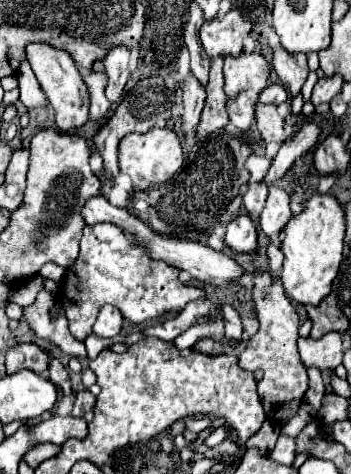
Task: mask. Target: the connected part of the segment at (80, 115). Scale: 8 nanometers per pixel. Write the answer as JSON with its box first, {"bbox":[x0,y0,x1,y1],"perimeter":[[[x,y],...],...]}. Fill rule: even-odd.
{"bbox":[25,42,89,132],"perimeter":[[[35,42],[25,46],[25,56],[27,56],[27,60],[29,60],[39,84],[41,84],[41,90],[45,92],[49,104],[55,110],[59,130],[69,132],[73,128],[83,126],[89,120],[89,94],[87,94],[87,86],[83,84],[79,70],[75,68],[73,58],[65,50],[57,50],[53,46],[35,44]]]}

